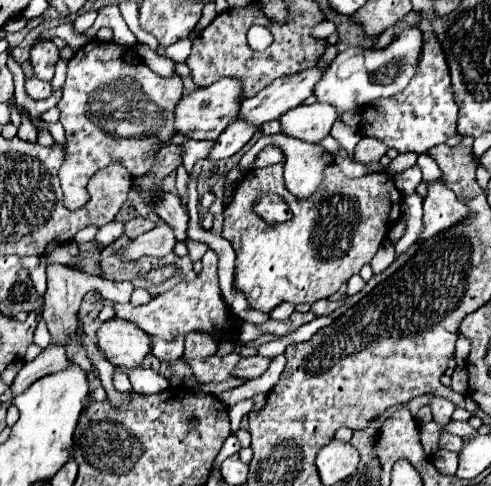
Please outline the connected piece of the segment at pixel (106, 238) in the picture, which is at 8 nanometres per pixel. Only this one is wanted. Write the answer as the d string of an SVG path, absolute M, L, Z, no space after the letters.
M110 222L106 226L100 227L100 232L96 235L96 241L104 246L110 245L116 238L120 238L124 234L124 222Z

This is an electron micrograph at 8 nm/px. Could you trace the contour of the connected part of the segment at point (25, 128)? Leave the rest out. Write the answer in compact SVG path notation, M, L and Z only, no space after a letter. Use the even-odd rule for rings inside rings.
M22 108L22 124L20 124L20 130L18 130L18 136L20 138L24 138L24 140L30 140L30 142L36 142L36 134L38 134L38 130L36 130L36 126L30 122L30 114L28 114L28 110L26 108Z

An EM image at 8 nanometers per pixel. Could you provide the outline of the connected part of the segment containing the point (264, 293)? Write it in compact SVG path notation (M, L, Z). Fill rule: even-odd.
M274 164L266 168L254 168L250 170L242 184L238 184L238 192L234 192L232 202L224 210L224 228L222 236L234 244L236 250L236 286L242 288L242 292L248 298L250 308L270 312L280 302L290 304L312 304L314 300L328 298L334 294L352 274L358 274L362 266L370 264L372 256L376 254L378 246L386 240L386 234L392 224L400 218L400 202L402 194L394 186L394 180L386 172L374 172L362 178L346 178L338 168L332 168L334 180L322 182L322 198L318 198L318 192L310 200L294 200L294 196L284 186L284 164ZM274 192L284 198L288 208L292 210L292 220L282 224L268 224L264 218L260 218L254 212L254 204L262 194Z

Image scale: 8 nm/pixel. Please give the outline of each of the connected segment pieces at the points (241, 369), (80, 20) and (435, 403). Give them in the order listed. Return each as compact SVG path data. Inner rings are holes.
M250 356L250 358L242 358L238 364L238 378L250 380L250 378L258 378L266 372L266 368L270 366L270 358L266 356Z
M94 10L82 12L82 14L78 14L76 20L74 20L74 28L76 28L78 32L84 32L84 30L88 30L88 28L94 24L94 20L96 20L96 12L94 12Z
M430 394L430 408L432 408L432 414L434 414L434 422L438 422L444 428L450 422L452 412L454 412L456 406L446 398Z

